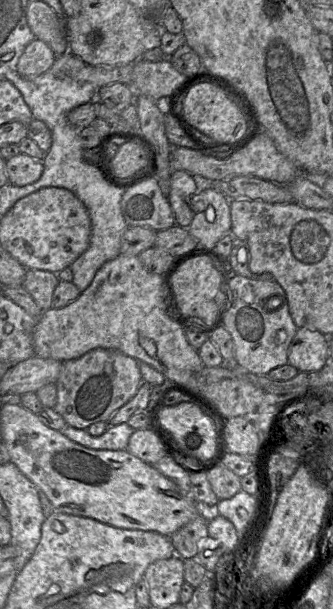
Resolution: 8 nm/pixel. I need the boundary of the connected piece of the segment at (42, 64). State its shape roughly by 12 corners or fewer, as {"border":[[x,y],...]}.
{"border":[[43,41],[30,42],[17,64],[24,78],[48,71],[56,55]]}

